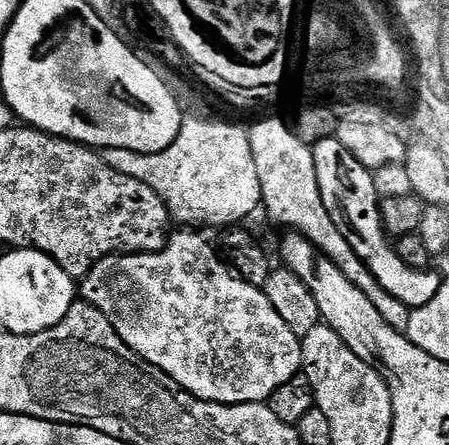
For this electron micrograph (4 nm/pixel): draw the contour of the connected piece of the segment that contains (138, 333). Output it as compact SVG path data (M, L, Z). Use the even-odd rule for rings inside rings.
M175 231L168 236L167 246L159 253L121 253L101 259L87 272L86 277L82 278L82 300L97 307L97 311L101 311L101 315L105 315L105 319L109 319L109 323L113 323L113 331L117 331L117 335L121 335L123 342L134 353L141 355L141 359L153 363L153 367L165 371L165 375L169 375L184 391L192 393L199 401L212 401L218 405L258 405L270 402L273 391L277 391L277 387L282 387L284 383L289 383L289 379L300 376L303 367L302 340L297 335L293 335L293 331L289 331L285 319L281 319L281 315L277 315L277 311L273 311L273 303L269 303L267 294L260 286L251 285L236 275L232 266L220 256L217 249L217 254L215 254L214 247L205 238L195 234L198 232L179 232L183 233Z

